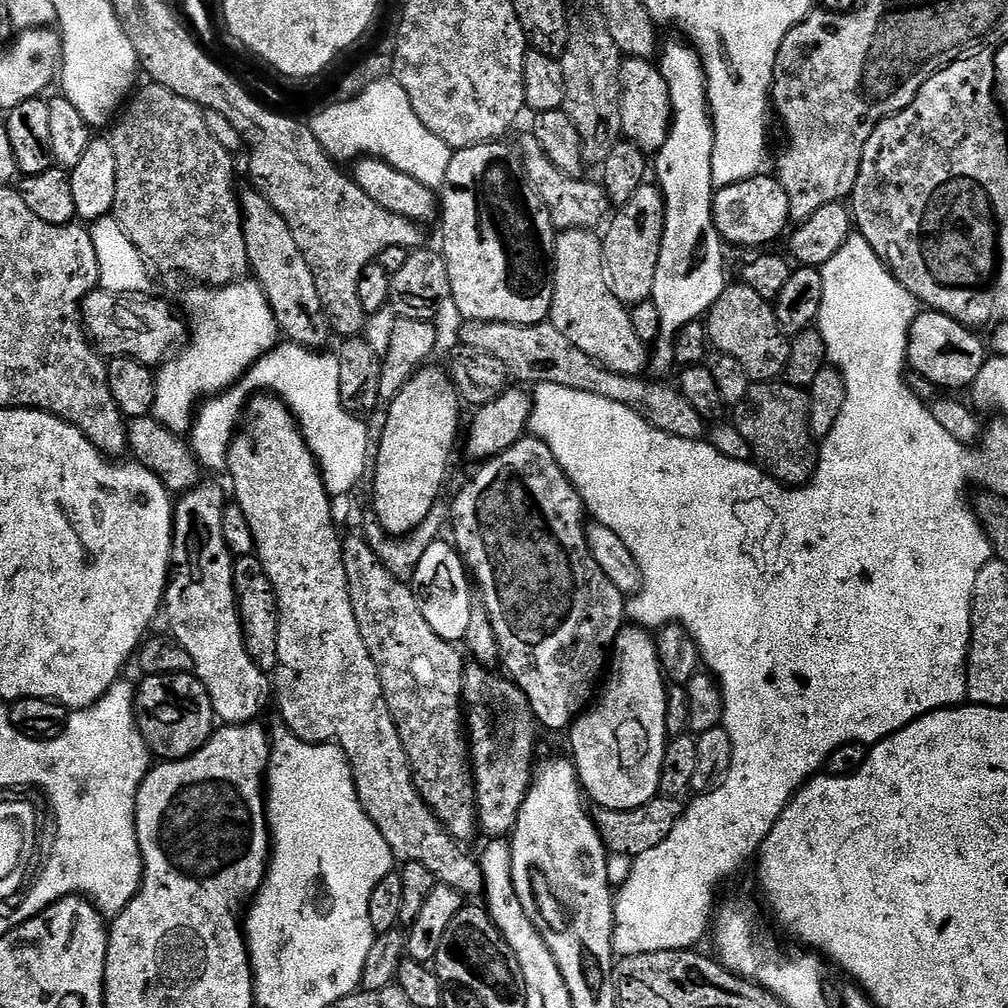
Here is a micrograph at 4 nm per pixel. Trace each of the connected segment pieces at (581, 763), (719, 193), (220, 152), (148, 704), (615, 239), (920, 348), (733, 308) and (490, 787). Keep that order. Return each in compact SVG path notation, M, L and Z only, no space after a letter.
M625 626L620 629L610 653L610 675L607 680L595 703L583 714L577 716L575 722L572 723L570 729L572 753L570 756L575 763L576 775L580 777L583 791L591 799L593 796L599 807L637 808L652 799L657 791L657 777L659 777L662 766L664 747L670 739L666 730L668 688L664 670L660 667L660 655L656 649L656 641L651 631L639 626Z
M757 174L748 180L715 189L712 198L712 217L725 245L737 244L740 248L760 250L763 249L760 248L763 244L772 244L780 235L783 237L789 231L792 220L790 198L786 198L786 190L782 190L775 175L764 175Z
M149 83L147 87L127 101L124 117L115 121L116 129L110 133L114 162L118 162L114 218L155 271L157 268L160 272L181 272L200 286L235 284L245 279L249 266L233 153L227 152L218 138L210 134L203 108L160 84Z
M192 672L144 676L141 681L136 693L136 719L140 726L140 733L144 736L144 741L148 743L148 751L153 757L164 762L184 760L187 756L193 756L198 749L203 748L204 743L218 728L218 717L204 683Z
M645 182L641 188L634 190L634 198L630 198L630 202L619 205L617 212L620 213L617 216L615 213L607 225L607 228L609 227L608 233L603 233L602 236L604 242L604 273L614 298L618 298L626 306L641 304L643 300L652 299L654 274L658 274L658 258L662 250L662 236L664 234L664 196L655 183Z
M924 310L921 313L921 316L917 315L913 319L908 331L908 355L906 360L911 371L922 374L922 378L930 378L930 382L934 382L937 389L940 390L944 390L944 388L967 389L978 378L978 370L982 370L986 359L984 344L976 337L979 335L969 328L967 324L959 324L957 320L941 312Z
M743 282L729 283L718 298L718 302L714 302L714 306L708 311L706 327L709 345L715 351L730 354L730 358L736 359L742 365L742 370L746 370L749 381L772 382L784 376L784 368L790 358L789 337L785 336L784 331L778 326L775 307L764 300L762 294L754 294L750 286L746 286Z
M475 662L469 663L465 667L463 703L470 713L470 759L472 762L472 775L476 778L476 819L478 821L478 828L483 835L485 832L485 837L504 838L515 828L516 819L522 810L522 802L526 798L528 788L532 785L534 779L534 764L532 768L532 759L536 756L536 732L538 733L538 725L536 723L536 716L532 713L532 703L528 700L528 695L516 685L515 680L509 678L507 675L504 675L505 677L499 676L498 673L492 671L496 670Z

